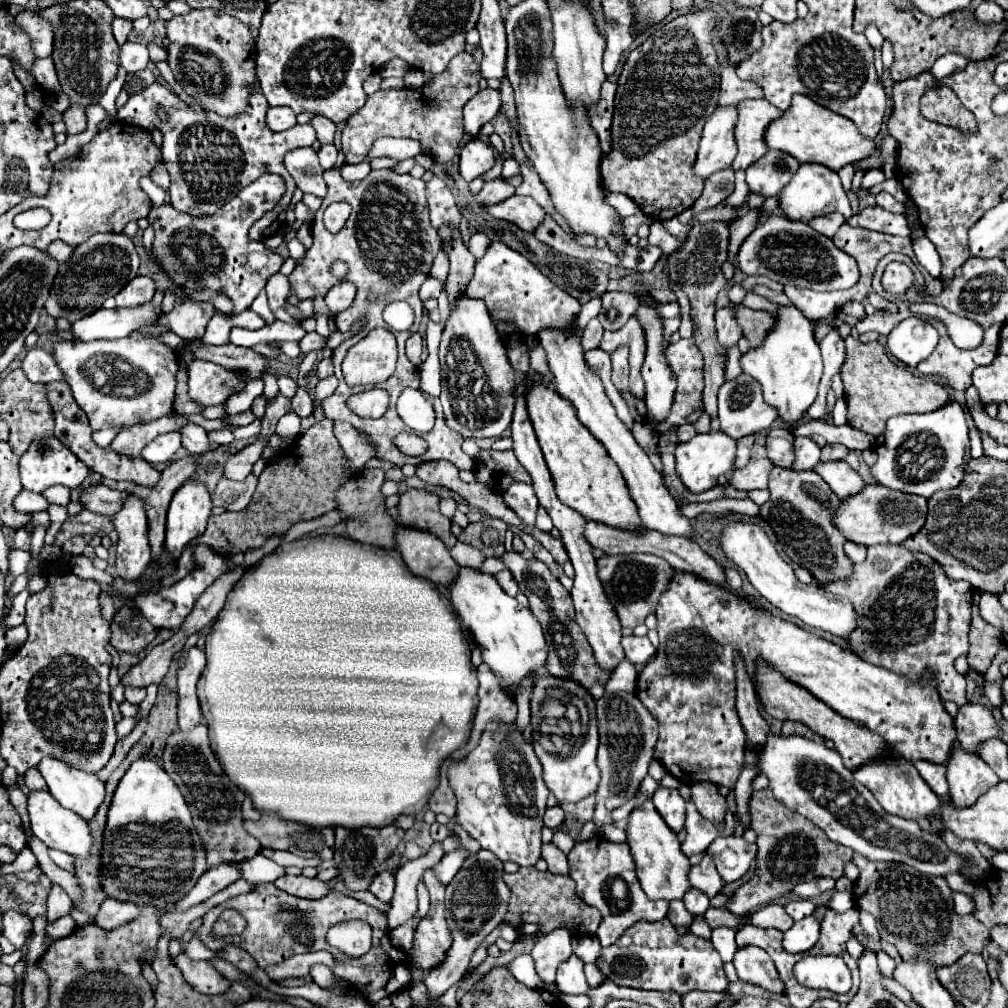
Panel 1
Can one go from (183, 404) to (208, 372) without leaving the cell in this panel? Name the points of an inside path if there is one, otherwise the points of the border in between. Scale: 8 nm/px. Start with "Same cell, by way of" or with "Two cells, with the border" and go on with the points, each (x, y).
Two cells, with the border (185, 367), (188, 373), (189, 397), (191, 397), (192, 401), (195, 401), (195, 403), (202, 405), (205, 409)

